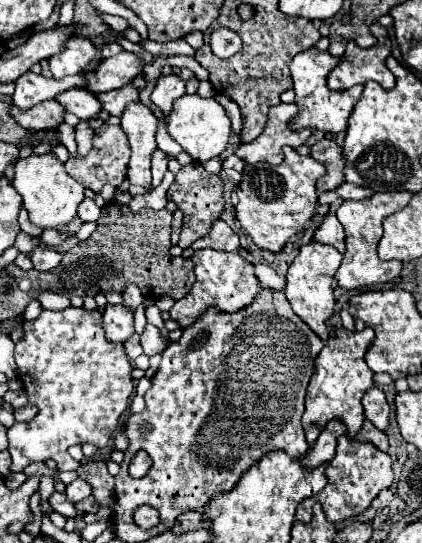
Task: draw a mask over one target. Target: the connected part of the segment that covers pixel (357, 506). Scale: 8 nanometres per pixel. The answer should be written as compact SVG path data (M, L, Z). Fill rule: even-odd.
M365 420L363 428L357 432L355 438L357 440L349 440L345 434L339 436L335 458L325 468L327 486L317 496L307 498L307 500L303 500L297 506L297 520L309 522L311 520L311 506L315 502L321 502L327 519L332 523L339 522L339 520L347 520L347 518L353 518L353 516L359 516L361 512L365 512L369 508L369 504L373 502L373 498L377 498L377 494L381 490L385 490L385 488L389 488L393 484L391 458L385 454L387 448L389 448L385 432L377 430L373 424L369 424ZM363 442L371 442L371 444L363 444ZM335 506L337 506L337 510L335 510Z

